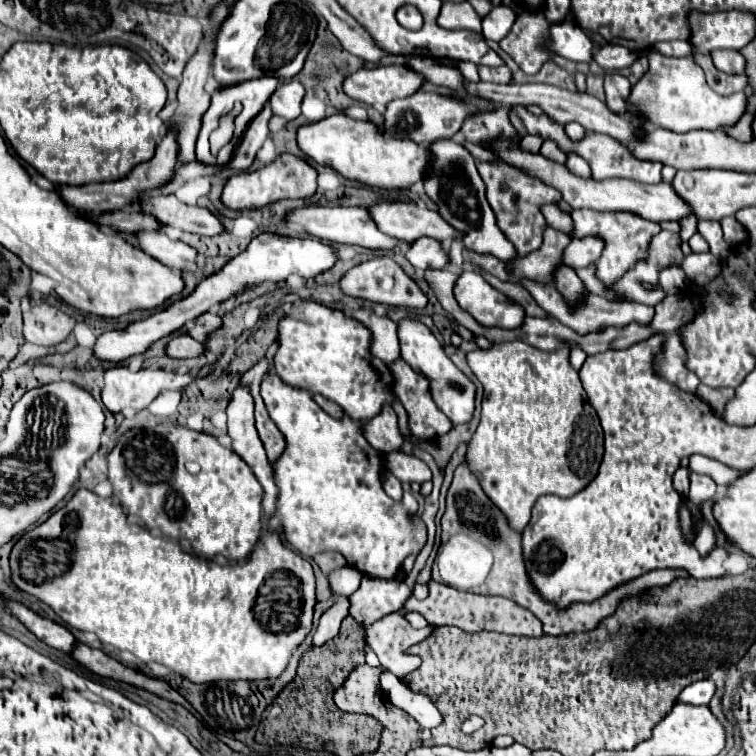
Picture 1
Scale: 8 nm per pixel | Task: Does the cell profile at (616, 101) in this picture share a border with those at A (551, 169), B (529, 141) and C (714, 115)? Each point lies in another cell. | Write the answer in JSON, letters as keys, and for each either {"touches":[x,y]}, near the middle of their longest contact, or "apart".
{"A":"apart","B":"apart","C":{"touches":[628,98]}}

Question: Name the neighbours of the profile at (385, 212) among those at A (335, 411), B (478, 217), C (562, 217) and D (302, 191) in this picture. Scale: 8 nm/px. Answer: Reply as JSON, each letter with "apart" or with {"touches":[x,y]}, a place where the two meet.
{"A":"apart","B":{"touches":[452,224]},"C":"apart","D":"apart"}

